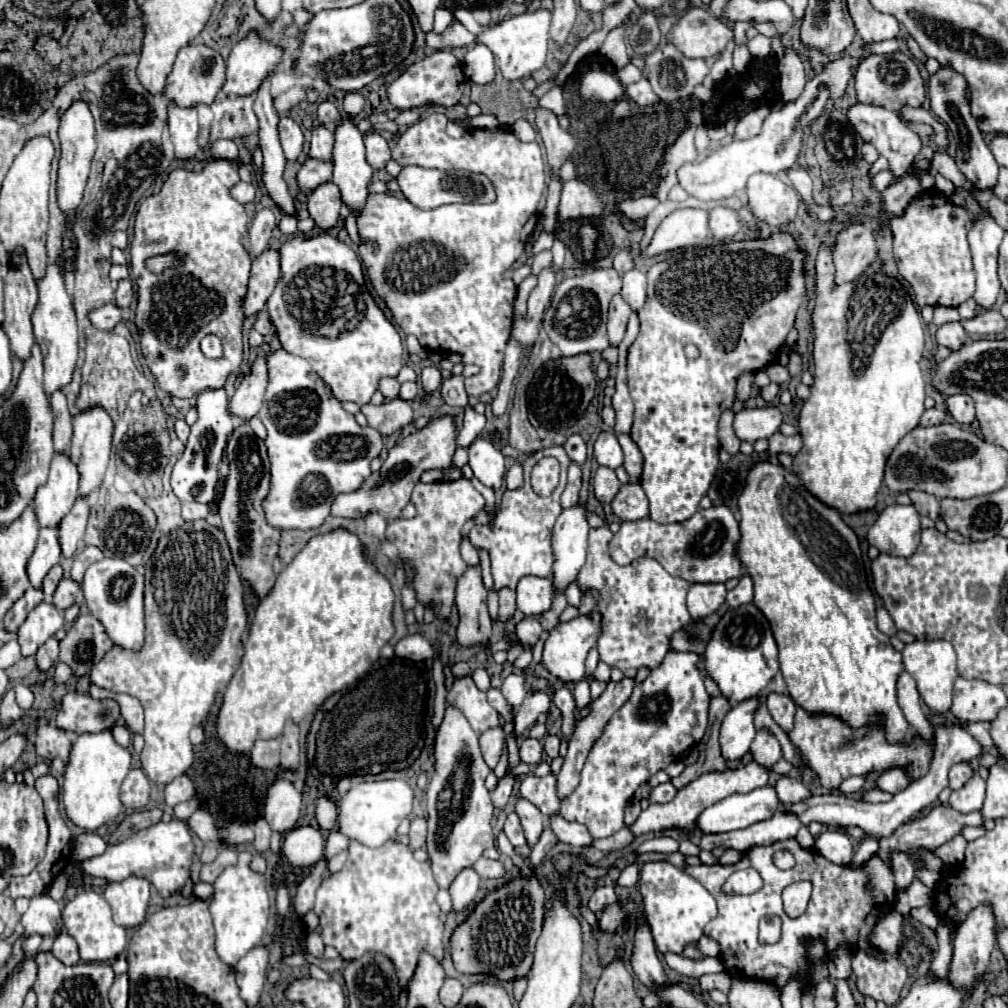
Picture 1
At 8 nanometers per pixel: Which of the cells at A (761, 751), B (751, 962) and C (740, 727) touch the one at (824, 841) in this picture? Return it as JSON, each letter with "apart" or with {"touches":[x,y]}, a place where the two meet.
{"A":"apart","B":{"touches":[828,859]},"C":"apart"}

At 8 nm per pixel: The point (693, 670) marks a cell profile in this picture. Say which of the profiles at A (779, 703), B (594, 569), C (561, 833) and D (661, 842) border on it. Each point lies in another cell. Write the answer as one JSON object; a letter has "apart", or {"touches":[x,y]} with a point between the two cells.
{"A":"apart","B":{"touches":[661,662]},"C":{"touches":[576,822]},"D":"apart"}

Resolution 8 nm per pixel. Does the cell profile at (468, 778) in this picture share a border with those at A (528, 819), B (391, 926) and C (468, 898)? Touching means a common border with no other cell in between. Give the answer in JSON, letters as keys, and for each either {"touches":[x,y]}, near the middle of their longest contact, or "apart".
{"A":"apart","B":{"touches":[434,877]},"C":{"touches":[458,872]}}

